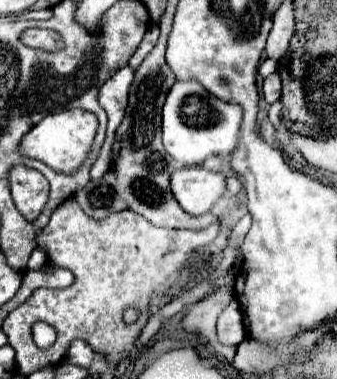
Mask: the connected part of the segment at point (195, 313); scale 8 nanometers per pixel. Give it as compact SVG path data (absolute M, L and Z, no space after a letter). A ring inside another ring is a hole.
M221 287L213 295L209 295L209 297L201 299L199 303L195 303L193 311L189 311L185 321L183 321L185 331L199 333L200 337L207 337L212 348L215 349L215 353L227 357L229 362L233 361L237 346L224 346L217 343L216 323L219 313L229 307L233 297L235 297L233 289Z

